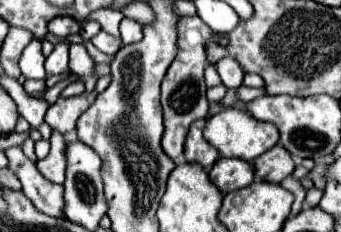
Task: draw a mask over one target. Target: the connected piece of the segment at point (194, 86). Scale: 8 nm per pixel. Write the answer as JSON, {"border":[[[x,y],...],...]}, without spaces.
{"border":[[[184,16],[178,20],[178,52],[162,82],[162,110],[164,110],[162,148],[172,160],[176,158],[180,160],[182,156],[188,126],[198,118],[206,118],[208,114],[206,84],[204,84],[204,68],[208,60],[204,44],[210,38],[210,34],[212,30],[198,16]]]}

